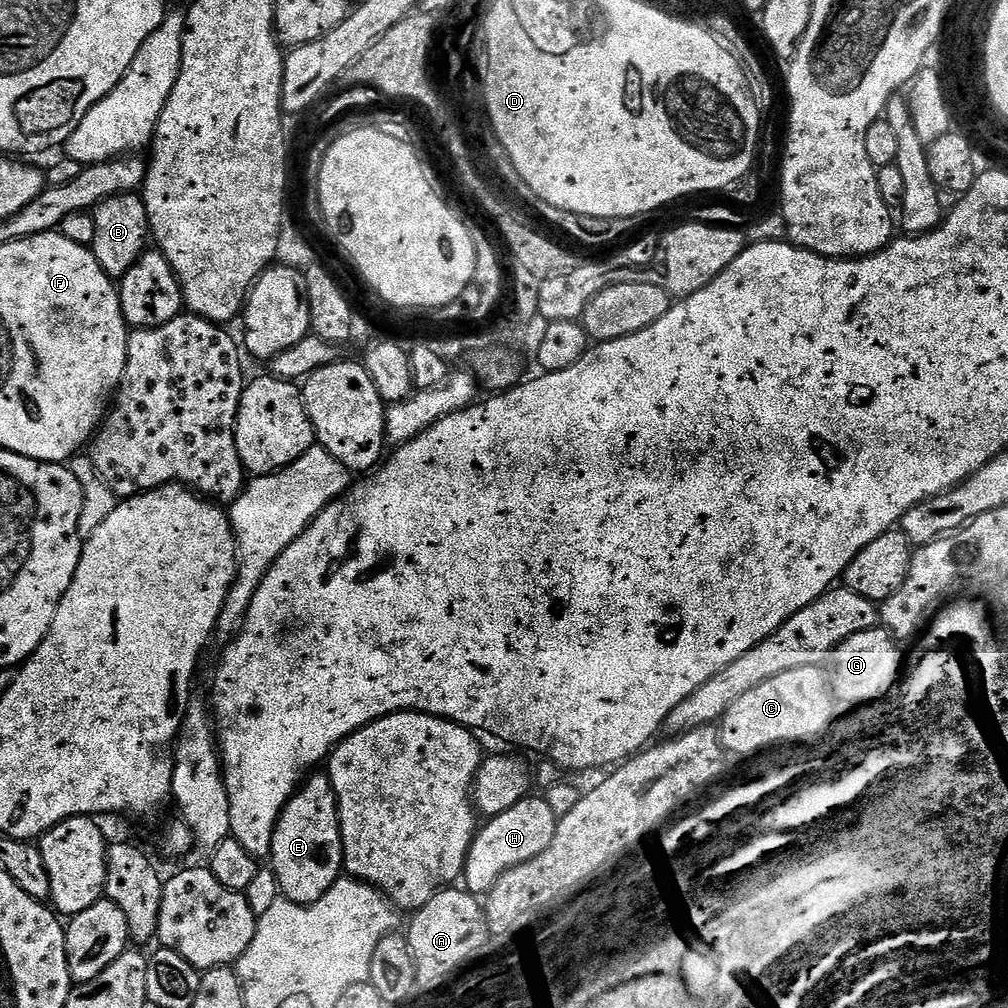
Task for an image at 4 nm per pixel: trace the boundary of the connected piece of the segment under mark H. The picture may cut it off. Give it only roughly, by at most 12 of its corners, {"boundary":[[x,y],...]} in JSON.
{"boundary":[[543,795],[477,831],[463,883],[477,898],[554,842]]}

